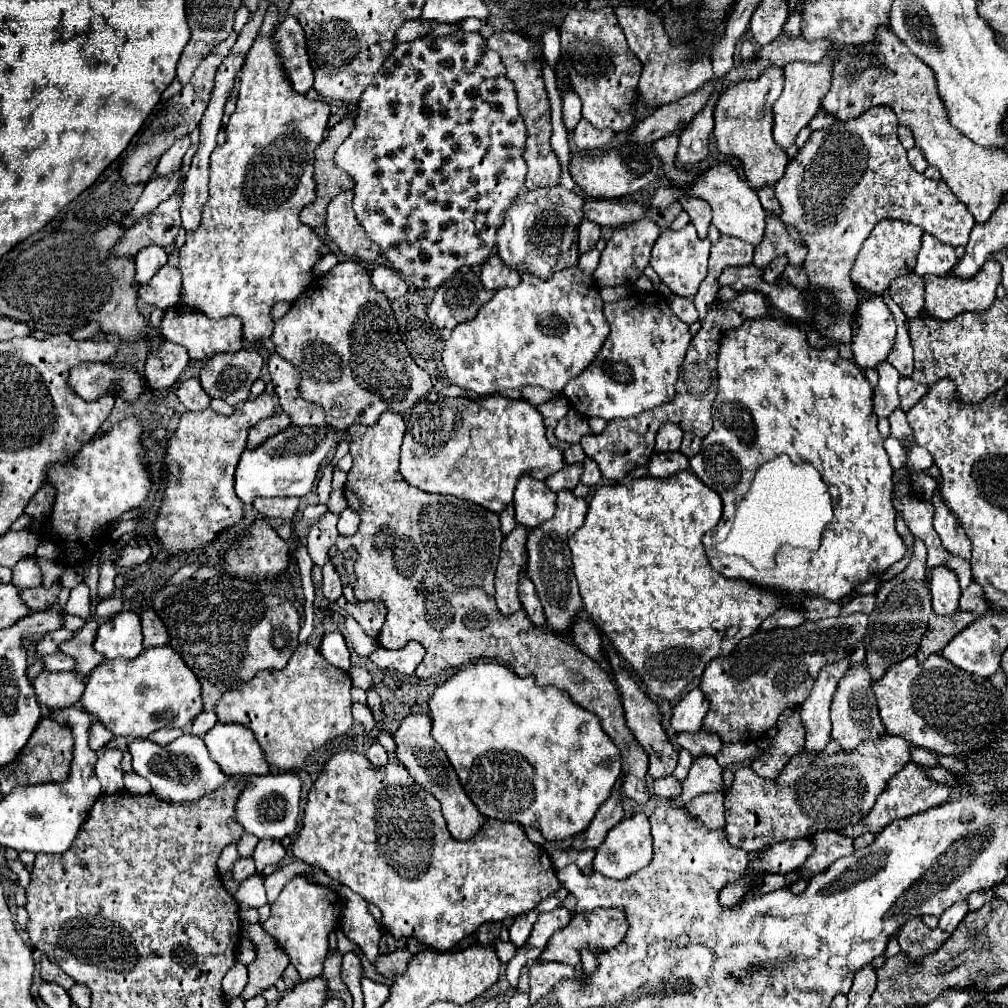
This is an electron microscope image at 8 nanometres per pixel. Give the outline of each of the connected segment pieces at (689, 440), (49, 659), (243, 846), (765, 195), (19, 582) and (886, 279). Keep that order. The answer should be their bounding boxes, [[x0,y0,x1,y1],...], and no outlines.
[[680,433,700,457],[40,651,76,671],[238,833,258,857],[758,185,780,215],[12,557,42,589],[850,219,922,295]]

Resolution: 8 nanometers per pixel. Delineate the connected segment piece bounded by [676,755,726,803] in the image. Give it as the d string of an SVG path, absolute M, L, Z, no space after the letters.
M712 755L698 757L692 763L692 769L682 783L682 795L676 797L680 803L690 803L694 797L704 793L724 793L726 787L722 785L722 767L716 763Z

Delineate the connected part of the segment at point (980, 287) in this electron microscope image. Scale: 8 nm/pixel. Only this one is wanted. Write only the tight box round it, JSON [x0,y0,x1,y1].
[924,259,1000,319]

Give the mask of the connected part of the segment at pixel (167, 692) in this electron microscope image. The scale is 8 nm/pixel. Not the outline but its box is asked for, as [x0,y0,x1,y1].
[80,645,200,737]

